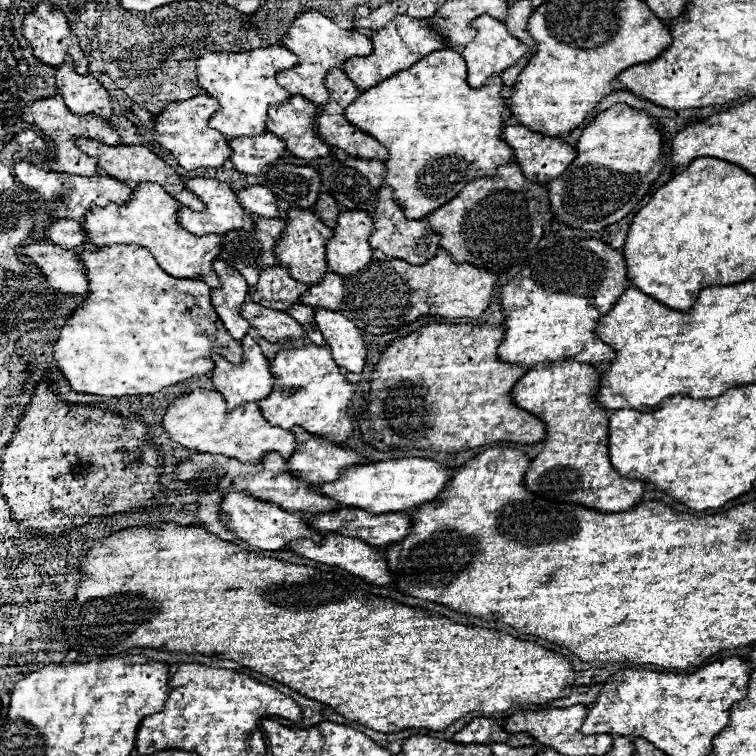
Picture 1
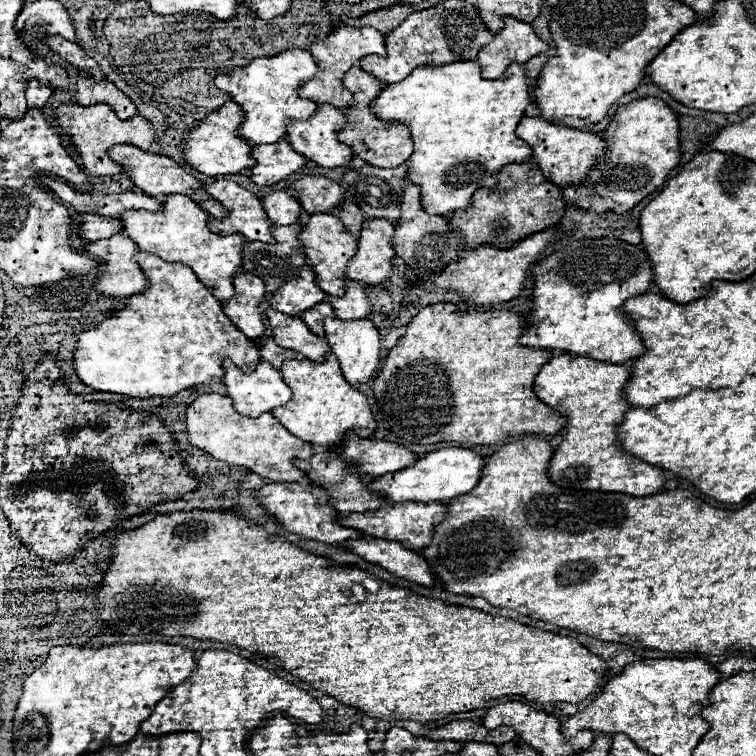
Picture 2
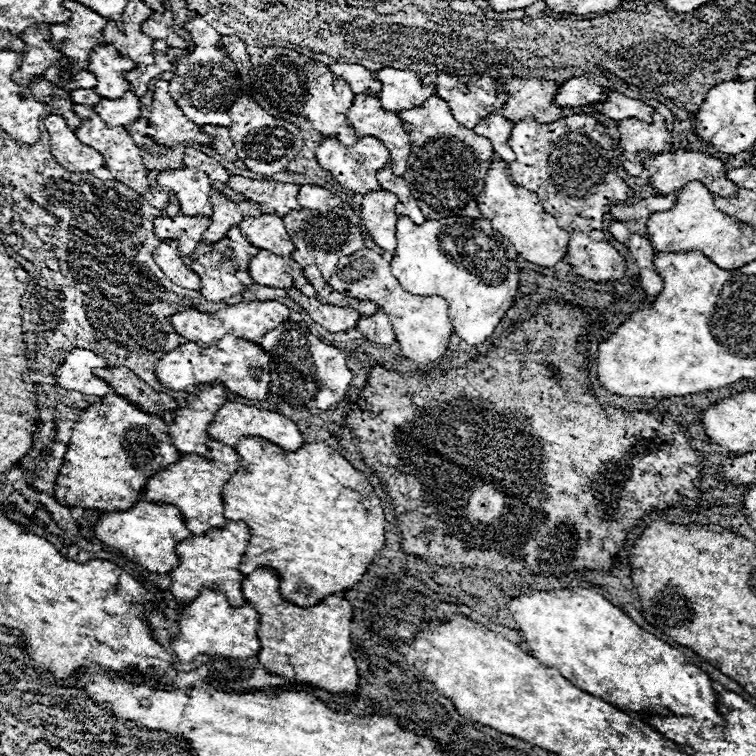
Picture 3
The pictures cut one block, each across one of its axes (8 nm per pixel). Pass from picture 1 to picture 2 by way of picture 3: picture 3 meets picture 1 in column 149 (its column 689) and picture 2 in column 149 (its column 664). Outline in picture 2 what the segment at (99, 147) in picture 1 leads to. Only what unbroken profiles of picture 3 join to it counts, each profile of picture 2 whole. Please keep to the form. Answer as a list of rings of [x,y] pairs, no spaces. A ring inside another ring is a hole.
[[[118,144],[116,148],[110,148],[108,150],[108,156],[118,162],[126,176],[146,194],[150,196],[166,196],[166,194],[184,194],[188,198],[192,198],[202,210],[206,210],[212,218],[224,218],[228,216],[228,212],[222,208],[220,202],[216,202],[212,196],[208,196],[208,192],[204,192],[202,184],[184,172],[182,166],[178,166],[172,158],[166,158],[166,156],[158,156],[158,154],[150,154],[150,152],[140,152],[140,148],[132,148],[132,146],[126,146],[126,144]]]

